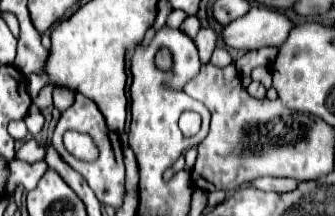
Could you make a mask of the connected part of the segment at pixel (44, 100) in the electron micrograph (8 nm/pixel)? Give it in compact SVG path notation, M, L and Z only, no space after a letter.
M47 85L45 86L40 93L38 94L38 96L33 99L33 103L40 109L40 110L44 110L50 106L53 105L53 98L52 98L52 93L54 90L54 86L53 85Z

